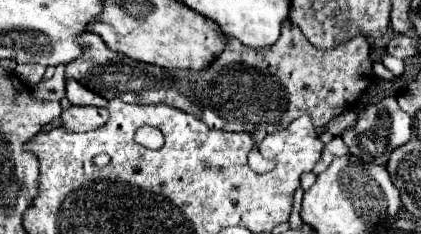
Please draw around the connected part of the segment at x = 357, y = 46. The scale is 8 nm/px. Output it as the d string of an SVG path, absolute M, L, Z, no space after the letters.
M290 20L284 22L278 42L266 48L254 50L230 38L224 52L200 72L174 70L170 74L164 68L136 62L124 54L120 58L118 52L112 52L104 40L92 32L86 32L82 42L86 42L88 50L82 58L66 64L66 78L96 88L96 94L106 100L122 98L128 104L164 102L194 114L212 128L232 132L266 130L272 134L302 114L308 114L314 126L326 126L332 118L352 110L374 78L370 46L364 36L356 36L332 50L320 50L314 48Z

